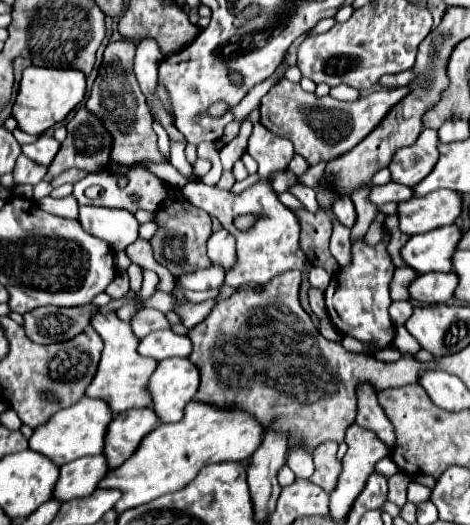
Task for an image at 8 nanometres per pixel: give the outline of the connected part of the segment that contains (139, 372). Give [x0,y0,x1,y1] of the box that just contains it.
[87,311,157,413]

